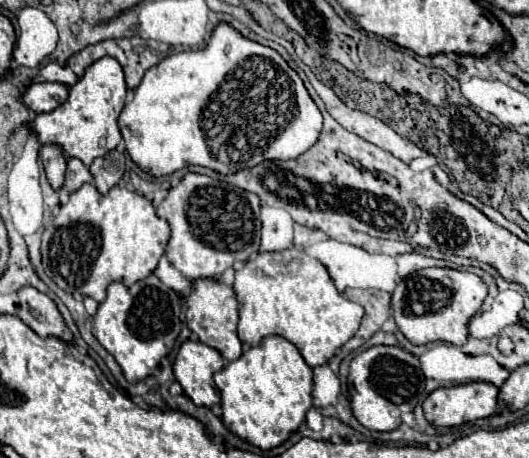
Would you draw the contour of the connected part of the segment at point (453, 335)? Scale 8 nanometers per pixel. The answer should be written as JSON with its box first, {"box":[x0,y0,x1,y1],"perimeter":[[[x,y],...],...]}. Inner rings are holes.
{"box":[390,268,486,346],"perimeter":[[[424,268],[398,282],[392,292],[390,310],[398,330],[416,346],[430,342],[462,346],[468,340],[468,320],[480,310],[484,298],[486,284],[476,274],[450,268]]]}

